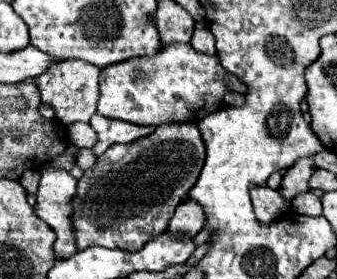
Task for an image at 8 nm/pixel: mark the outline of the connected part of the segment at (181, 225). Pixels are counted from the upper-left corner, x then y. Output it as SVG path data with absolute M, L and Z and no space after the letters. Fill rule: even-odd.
M187 199L177 207L177 211L169 223L169 231L173 235L181 235L181 237L195 237L203 229L203 225L205 225L203 207L197 201Z

